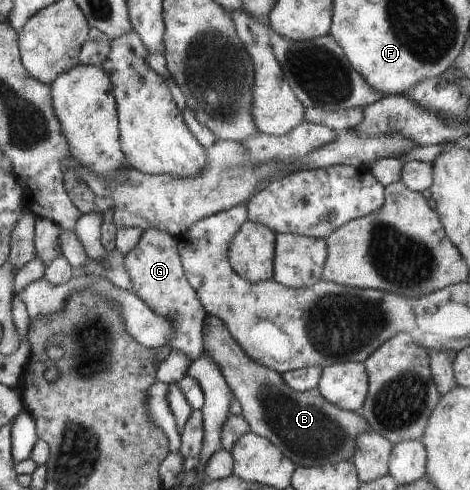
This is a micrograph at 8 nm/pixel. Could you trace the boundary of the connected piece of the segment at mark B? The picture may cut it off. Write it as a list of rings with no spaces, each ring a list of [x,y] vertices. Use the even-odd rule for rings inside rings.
[[[207,315],[203,331],[205,351],[224,372],[226,381],[233,395],[240,401],[242,417],[250,424],[251,430],[267,437],[277,448],[281,449],[298,466],[312,467],[318,464],[337,464],[344,460],[352,460],[357,450],[357,435],[372,430],[370,424],[357,412],[343,410],[330,403],[318,388],[301,392],[290,387],[283,374],[273,368],[258,363],[251,358],[237,339],[230,333],[226,324],[218,316]]]

